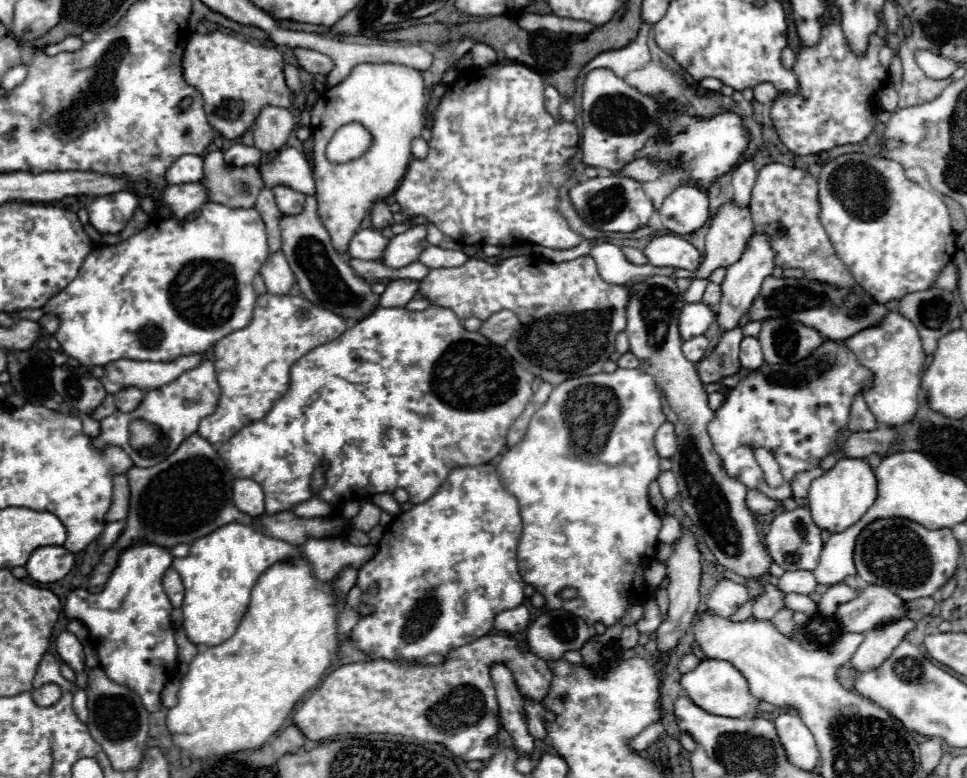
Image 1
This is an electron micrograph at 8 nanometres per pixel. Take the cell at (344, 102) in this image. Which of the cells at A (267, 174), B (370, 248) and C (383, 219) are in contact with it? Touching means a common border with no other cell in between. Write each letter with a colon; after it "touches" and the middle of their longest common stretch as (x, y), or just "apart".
A: touches (313, 180)
B: touches (352, 236)
C: touches (375, 201)

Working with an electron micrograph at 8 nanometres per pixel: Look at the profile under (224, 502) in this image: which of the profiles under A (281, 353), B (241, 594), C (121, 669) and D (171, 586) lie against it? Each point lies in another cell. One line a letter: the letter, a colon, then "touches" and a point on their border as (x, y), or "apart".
A: touches (206, 439)
B: touches (221, 527)
C: touches (117, 562)
D: apart

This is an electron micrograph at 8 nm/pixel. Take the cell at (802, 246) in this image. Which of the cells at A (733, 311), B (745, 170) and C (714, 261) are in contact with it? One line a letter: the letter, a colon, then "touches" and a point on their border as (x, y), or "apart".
A: touches (770, 244)
B: touches (753, 186)
C: touches (751, 217)

